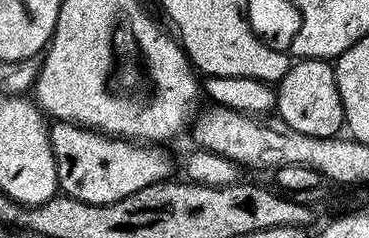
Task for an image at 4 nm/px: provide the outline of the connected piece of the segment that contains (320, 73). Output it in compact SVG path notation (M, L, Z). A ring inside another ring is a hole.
M300 59L292 63L278 81L276 113L293 130L314 137L338 135L344 127L344 106L340 98L334 67L324 60Z

